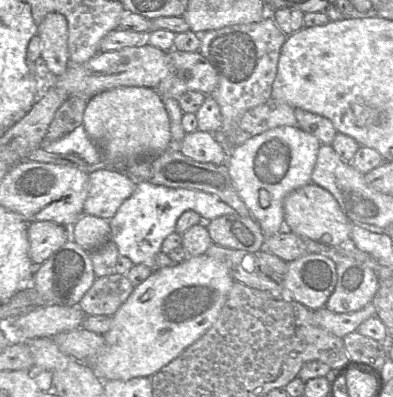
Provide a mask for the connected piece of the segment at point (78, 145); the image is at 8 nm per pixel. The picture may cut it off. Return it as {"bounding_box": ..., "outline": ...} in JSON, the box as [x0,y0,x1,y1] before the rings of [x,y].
{"bounding_box":[40,124,102,165],"outline":[[[83,124],[57,141],[45,142],[44,139],[40,148],[53,154],[75,154],[89,165],[102,164],[102,155],[89,138]]]}

